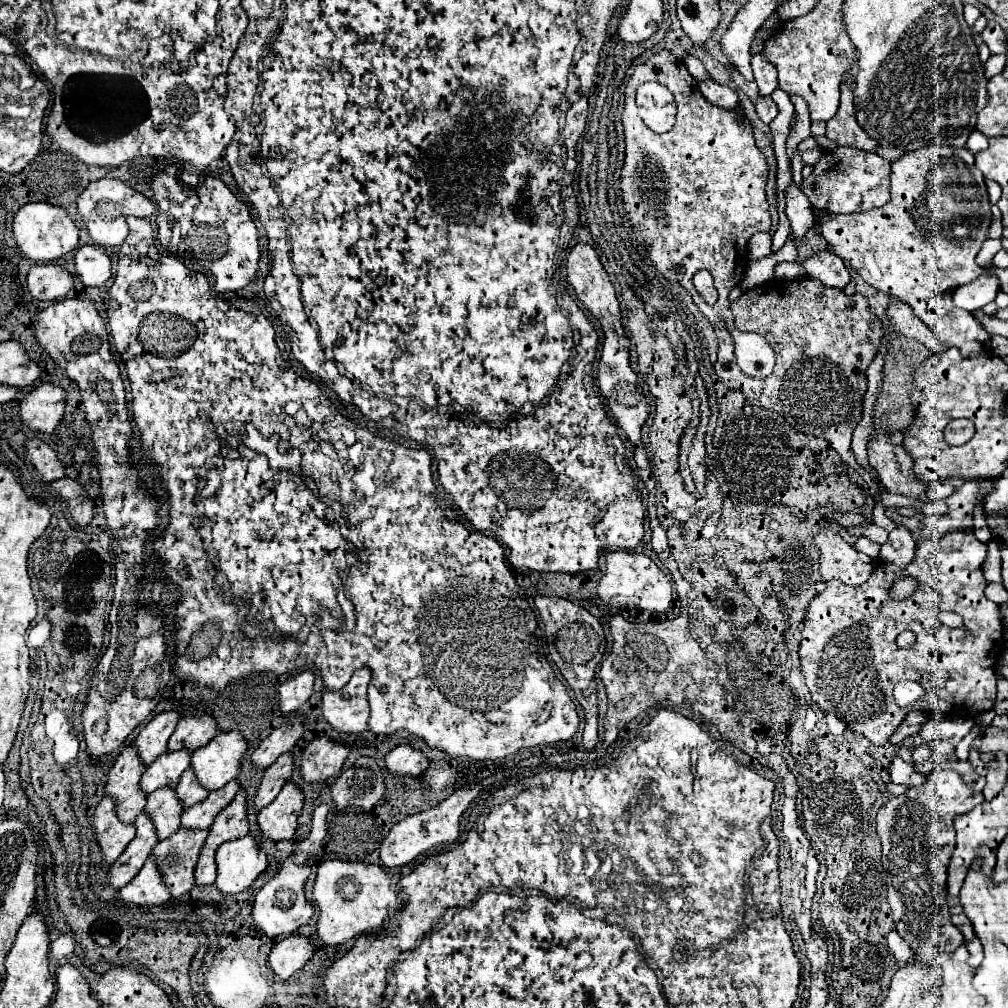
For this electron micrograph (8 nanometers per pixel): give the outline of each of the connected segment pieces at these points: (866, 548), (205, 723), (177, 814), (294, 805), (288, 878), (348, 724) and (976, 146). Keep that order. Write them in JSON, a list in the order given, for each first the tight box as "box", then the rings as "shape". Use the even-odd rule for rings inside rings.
[{"box":[855,537,881,559],"shape":[[[861,537],[859,541],[857,541],[857,545],[855,545],[861,553],[865,553],[865,555],[869,555],[871,559],[877,559],[877,553],[879,553],[879,549],[881,549],[881,545],[877,545],[877,543],[873,543],[873,541],[869,541],[867,537]]]},{"box":[167,713,219,751],"shape":[[[203,713],[203,715],[185,715],[177,723],[175,733],[171,735],[167,751],[177,751],[177,749],[195,751],[195,749],[207,745],[217,733],[219,733],[217,721],[213,721],[207,713]]]},{"box":[145,789,181,839],"shape":[[[157,789],[149,795],[145,813],[157,827],[159,839],[167,839],[181,825],[181,801],[177,801],[177,793],[173,789]]]},{"box":[257,781,305,841],"shape":[[[289,781],[281,789],[277,799],[263,807],[257,815],[263,835],[267,835],[273,841],[291,839],[295,835],[297,817],[303,809],[303,803],[305,803],[303,791],[293,781]]]},{"box":[253,853,317,939],"shape":[[[293,853],[291,857],[287,857],[281,865],[281,871],[277,871],[275,877],[271,877],[255,895],[255,905],[253,905],[253,921],[255,925],[261,927],[261,931],[275,939],[279,935],[291,935],[295,933],[301,925],[309,923],[315,909],[309,901],[305,901],[305,883],[311,875],[311,867],[317,863],[317,857],[301,857],[299,853]],[[291,909],[291,915],[289,915]]]},{"box":[323,667,371,733],"shape":[[[363,667],[353,673],[343,689],[323,693],[323,717],[331,727],[343,733],[361,733],[367,729],[369,681],[371,669]]]},{"box":[967,131,987,153],"shape":[[[973,131],[973,133],[969,135],[967,149],[973,151],[973,153],[977,153],[977,151],[981,151],[981,149],[985,149],[985,147],[987,147],[987,137],[985,137],[983,133],[979,133],[979,131]]]}]

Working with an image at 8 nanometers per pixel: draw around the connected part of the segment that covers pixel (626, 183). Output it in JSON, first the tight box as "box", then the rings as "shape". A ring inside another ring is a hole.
{"box":[587,51,775,377],"shape":[[[661,51],[645,65],[635,67],[625,97],[625,161],[615,161],[617,175],[611,183],[611,195],[605,195],[603,201],[587,205],[589,229],[595,243],[617,237],[621,245],[627,245],[627,239],[635,239],[635,245],[645,245],[651,263],[667,279],[679,281],[711,323],[717,319],[725,321],[733,335],[737,363],[743,373],[749,373],[749,377],[767,377],[775,367],[775,353],[771,345],[759,333],[745,333],[735,327],[727,299],[729,291],[739,285],[749,263],[749,239],[759,231],[771,229],[765,193],[769,165],[765,155],[755,145],[751,123],[737,123],[735,113],[707,103],[697,87],[697,81],[669,51]],[[645,81],[657,81],[669,87],[675,95],[679,109],[677,121],[673,129],[663,135],[653,133],[645,127],[641,117],[637,117],[635,93]],[[699,269],[707,269],[715,279],[719,301],[713,307],[703,301],[693,285],[693,275]]]}

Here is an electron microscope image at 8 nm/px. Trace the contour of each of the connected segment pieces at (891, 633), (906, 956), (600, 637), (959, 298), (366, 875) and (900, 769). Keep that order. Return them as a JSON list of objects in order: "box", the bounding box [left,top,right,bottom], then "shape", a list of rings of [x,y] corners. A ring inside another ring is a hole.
[{"box":[799,533,1003,745],"shape":[[[947,533],[939,541],[921,541],[915,559],[905,569],[879,563],[861,587],[845,585],[839,579],[829,581],[827,589],[811,601],[799,645],[801,671],[813,701],[825,713],[835,713],[851,731],[861,733],[875,745],[885,745],[913,709],[897,707],[893,701],[893,685],[905,679],[921,681],[925,689],[921,699],[923,711],[939,707],[937,697],[951,697],[949,709],[967,709],[969,717],[993,709],[997,695],[997,645],[1003,645],[1003,623],[999,619],[999,607],[983,595],[987,579],[983,577],[981,563],[985,559],[987,545],[977,541],[973,533]],[[899,577],[917,579],[915,593],[905,601],[887,597]],[[941,611],[959,613],[965,619],[963,627],[945,627],[939,621]],[[903,631],[913,631],[917,637],[909,649],[901,649],[895,643]],[[843,649],[847,667],[843,667]],[[955,659],[965,659],[959,667],[965,673],[963,691],[961,687],[959,691],[953,687]],[[849,697],[855,697],[855,703]]]},{"box":[887,931,915,963],"shape":[[[891,931],[891,933],[887,935],[887,945],[889,945],[891,953],[893,953],[901,963],[911,963],[911,961],[913,961],[913,957],[915,957],[913,949],[909,949],[909,945],[907,945],[895,931]]]},{"box":[535,597,605,749],"shape":[[[537,597],[535,605],[539,609],[539,615],[545,623],[545,635],[549,643],[549,655],[559,667],[561,675],[569,683],[569,687],[575,693],[575,699],[583,707],[585,713],[585,725],[582,735],[582,745],[591,749],[599,741],[597,733],[597,683],[595,683],[595,667],[601,663],[605,653],[605,631],[597,617],[593,617],[587,609],[581,605],[575,605],[561,597]]]},{"box":[953,263,1001,311],"shape":[[[993,263],[985,265],[983,275],[979,275],[975,281],[955,289],[953,293],[953,303],[965,311],[973,311],[973,309],[981,309],[987,303],[995,301],[995,295],[1001,287],[999,279],[989,271],[993,267]]]},{"box":[313,859,403,945],"shape":[[[329,859],[319,865],[313,899],[319,907],[317,937],[323,945],[339,945],[359,937],[367,929],[379,927],[383,919],[403,903],[391,885],[389,873],[381,865],[339,859]]]},{"box":[891,757,925,787],"shape":[[[895,757],[891,763],[891,781],[897,785],[911,787],[911,785],[921,785],[925,781],[925,777],[915,771],[913,763],[907,763],[901,757]]]}]

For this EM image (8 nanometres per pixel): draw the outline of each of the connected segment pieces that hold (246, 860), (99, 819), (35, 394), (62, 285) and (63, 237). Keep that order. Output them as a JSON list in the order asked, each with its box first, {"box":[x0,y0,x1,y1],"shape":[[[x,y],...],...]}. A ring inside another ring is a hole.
[{"box":[217,835,269,893],"shape":[[[245,835],[233,841],[225,841],[217,849],[217,881],[221,893],[245,891],[265,869],[269,861],[255,837]]]},{"box":[93,797,135,865],"shape":[[[103,797],[99,807],[95,809],[93,815],[95,821],[95,833],[97,833],[97,843],[105,855],[105,861],[109,865],[115,863],[115,859],[125,851],[125,847],[131,843],[135,837],[135,825],[123,825],[119,821],[117,813],[113,813],[113,797]]]},{"box":[21,383,67,433],"shape":[[[43,383],[21,401],[21,421],[35,431],[51,433],[65,415],[65,399],[67,395],[59,385]]]},{"box":[27,265,75,301],"shape":[[[35,265],[27,275],[29,293],[41,301],[61,301],[75,287],[73,275],[59,265]]]},{"box":[13,203,79,263],"shape":[[[29,203],[21,207],[13,221],[13,233],[23,255],[33,261],[43,261],[43,263],[59,259],[65,253],[77,249],[79,245],[77,223],[71,219],[71,215],[63,207],[49,205],[49,203]]]}]

